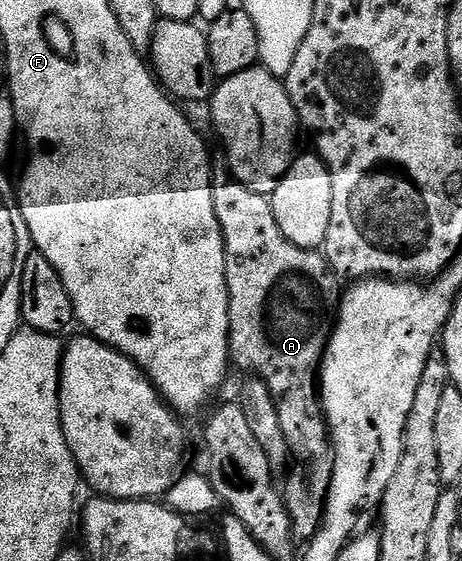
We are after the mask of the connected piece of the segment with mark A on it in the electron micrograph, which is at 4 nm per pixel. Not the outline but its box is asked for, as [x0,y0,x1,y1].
[211,165,342,541]

